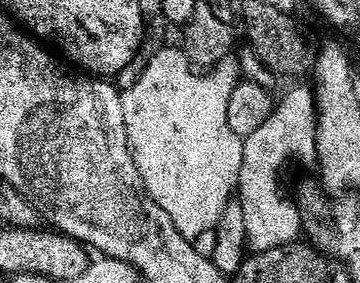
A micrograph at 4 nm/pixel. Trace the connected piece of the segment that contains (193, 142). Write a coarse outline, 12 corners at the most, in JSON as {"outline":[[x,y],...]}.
{"outline":[[156,53],[123,95],[146,189],[194,242],[240,188],[239,65]]}

